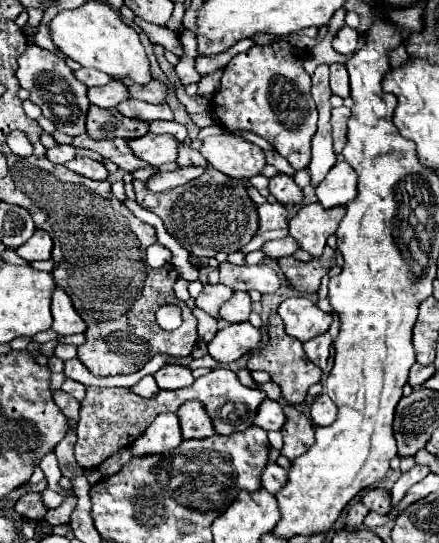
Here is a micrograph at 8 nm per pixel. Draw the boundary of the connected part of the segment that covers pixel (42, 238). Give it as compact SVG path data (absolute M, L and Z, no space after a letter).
M36 230L34 236L16 250L26 262L48 260L52 252L52 238L44 230Z

